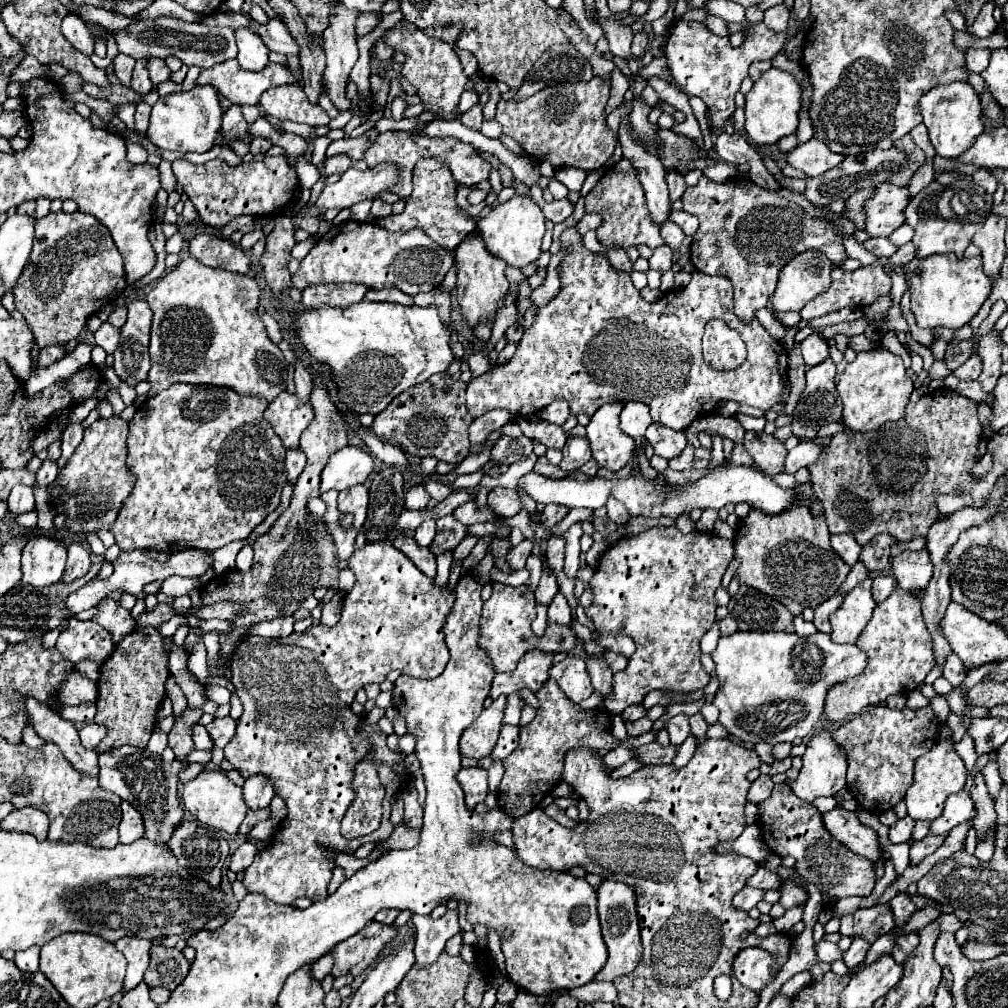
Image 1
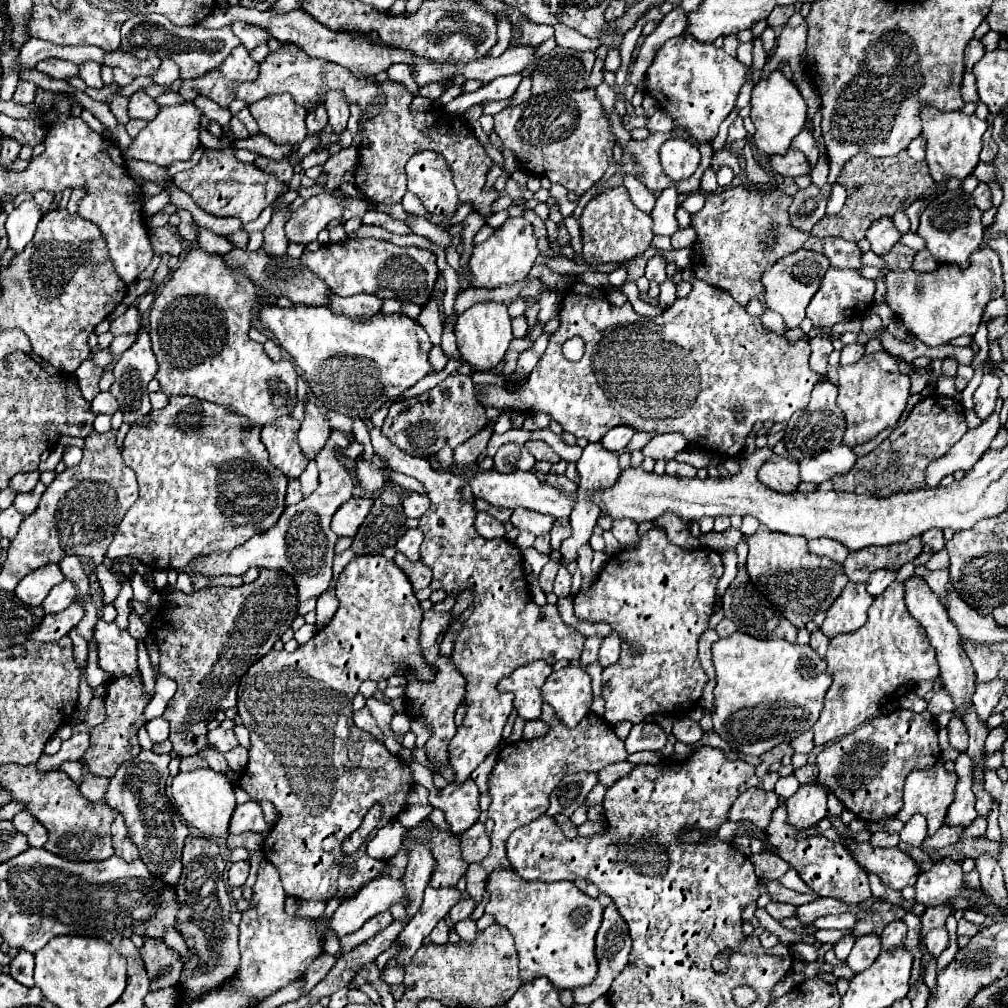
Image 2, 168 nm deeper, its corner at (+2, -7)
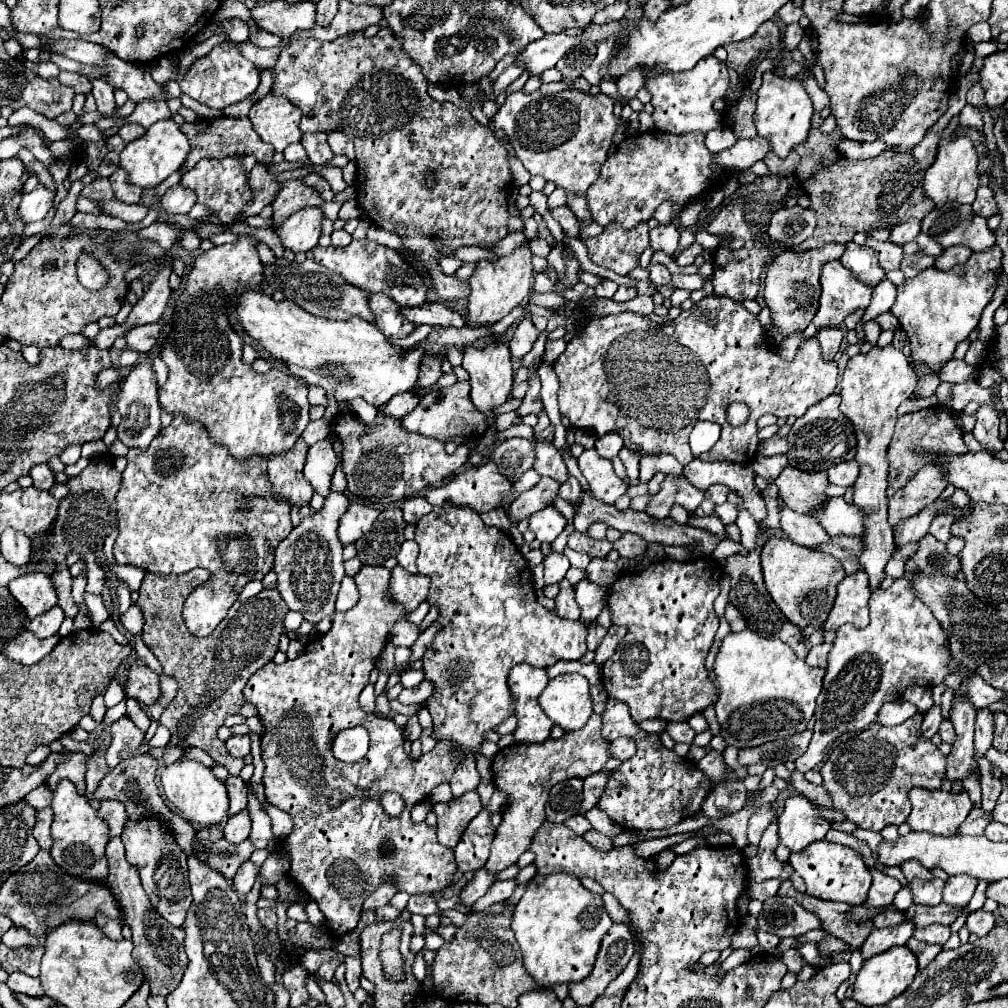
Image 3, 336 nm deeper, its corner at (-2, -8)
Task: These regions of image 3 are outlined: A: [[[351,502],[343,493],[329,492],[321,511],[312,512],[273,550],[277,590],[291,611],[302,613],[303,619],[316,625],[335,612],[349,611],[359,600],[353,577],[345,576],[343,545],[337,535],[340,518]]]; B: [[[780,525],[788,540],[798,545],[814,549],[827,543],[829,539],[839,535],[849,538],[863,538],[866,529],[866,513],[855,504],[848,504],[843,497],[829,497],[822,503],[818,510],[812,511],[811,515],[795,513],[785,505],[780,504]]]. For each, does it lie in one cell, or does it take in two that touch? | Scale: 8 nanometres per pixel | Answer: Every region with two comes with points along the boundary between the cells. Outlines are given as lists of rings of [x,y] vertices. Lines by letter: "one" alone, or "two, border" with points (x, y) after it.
A: two, border (345, 576), (337, 590), (334, 603), (335, 611)
B: two, border (811, 514), (820, 526), (830, 538)

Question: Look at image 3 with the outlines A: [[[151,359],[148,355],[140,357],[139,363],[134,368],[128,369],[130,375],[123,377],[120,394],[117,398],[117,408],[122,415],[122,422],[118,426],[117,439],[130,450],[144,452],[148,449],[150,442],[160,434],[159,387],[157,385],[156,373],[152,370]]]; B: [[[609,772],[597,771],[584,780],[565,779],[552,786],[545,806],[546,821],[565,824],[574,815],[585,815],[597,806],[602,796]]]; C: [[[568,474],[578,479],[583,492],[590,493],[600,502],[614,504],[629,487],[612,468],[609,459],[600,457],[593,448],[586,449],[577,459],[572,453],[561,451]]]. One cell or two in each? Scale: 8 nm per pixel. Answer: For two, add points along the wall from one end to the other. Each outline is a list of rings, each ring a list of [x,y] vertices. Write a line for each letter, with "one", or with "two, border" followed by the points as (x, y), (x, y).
A: one
B: two, border (583, 780), (582, 797), (579, 813)
C: two, border (577, 458), (578, 468), (585, 478), (591, 493)

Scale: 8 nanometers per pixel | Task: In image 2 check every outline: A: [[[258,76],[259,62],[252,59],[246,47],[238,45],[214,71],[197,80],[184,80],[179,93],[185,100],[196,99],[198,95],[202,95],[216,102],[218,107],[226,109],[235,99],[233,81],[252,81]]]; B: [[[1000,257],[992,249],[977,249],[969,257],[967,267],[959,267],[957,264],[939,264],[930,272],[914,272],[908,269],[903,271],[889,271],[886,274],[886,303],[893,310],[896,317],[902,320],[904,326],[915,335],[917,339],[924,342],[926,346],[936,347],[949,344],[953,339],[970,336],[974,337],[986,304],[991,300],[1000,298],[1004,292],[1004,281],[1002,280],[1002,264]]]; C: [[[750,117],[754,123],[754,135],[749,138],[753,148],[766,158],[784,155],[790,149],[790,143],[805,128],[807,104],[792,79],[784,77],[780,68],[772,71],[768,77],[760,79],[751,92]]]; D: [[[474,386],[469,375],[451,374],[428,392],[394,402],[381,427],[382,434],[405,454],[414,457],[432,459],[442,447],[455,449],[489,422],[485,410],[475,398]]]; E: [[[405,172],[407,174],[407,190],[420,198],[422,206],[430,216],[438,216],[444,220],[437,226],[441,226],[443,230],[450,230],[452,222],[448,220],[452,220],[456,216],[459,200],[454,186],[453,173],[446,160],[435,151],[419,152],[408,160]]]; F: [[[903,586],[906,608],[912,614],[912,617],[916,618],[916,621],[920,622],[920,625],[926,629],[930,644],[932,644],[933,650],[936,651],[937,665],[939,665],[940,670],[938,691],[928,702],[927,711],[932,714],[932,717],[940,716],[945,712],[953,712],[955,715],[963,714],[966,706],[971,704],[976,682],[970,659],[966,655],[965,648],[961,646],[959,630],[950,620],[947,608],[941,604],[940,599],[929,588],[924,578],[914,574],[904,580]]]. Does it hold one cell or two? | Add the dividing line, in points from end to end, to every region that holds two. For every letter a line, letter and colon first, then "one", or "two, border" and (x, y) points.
A: one
B: one
C: one
D: one
E: one
F: two, border (940, 684), (952, 700), (953, 711)

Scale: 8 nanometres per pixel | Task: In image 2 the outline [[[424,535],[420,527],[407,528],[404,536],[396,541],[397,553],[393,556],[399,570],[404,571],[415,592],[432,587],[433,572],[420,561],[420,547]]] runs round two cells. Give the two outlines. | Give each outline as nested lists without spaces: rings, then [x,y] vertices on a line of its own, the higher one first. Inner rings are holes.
[[[420,527],[416,529],[407,528],[404,536],[396,541],[395,548],[397,552],[405,554],[405,557],[412,562],[420,560],[420,547],[424,540],[424,535]]]
[[[397,552],[393,556],[394,563],[398,565],[399,570],[404,571],[408,577],[415,592],[418,592],[426,587],[432,587],[433,572],[425,566],[420,560],[412,562],[405,557],[405,554]]]

